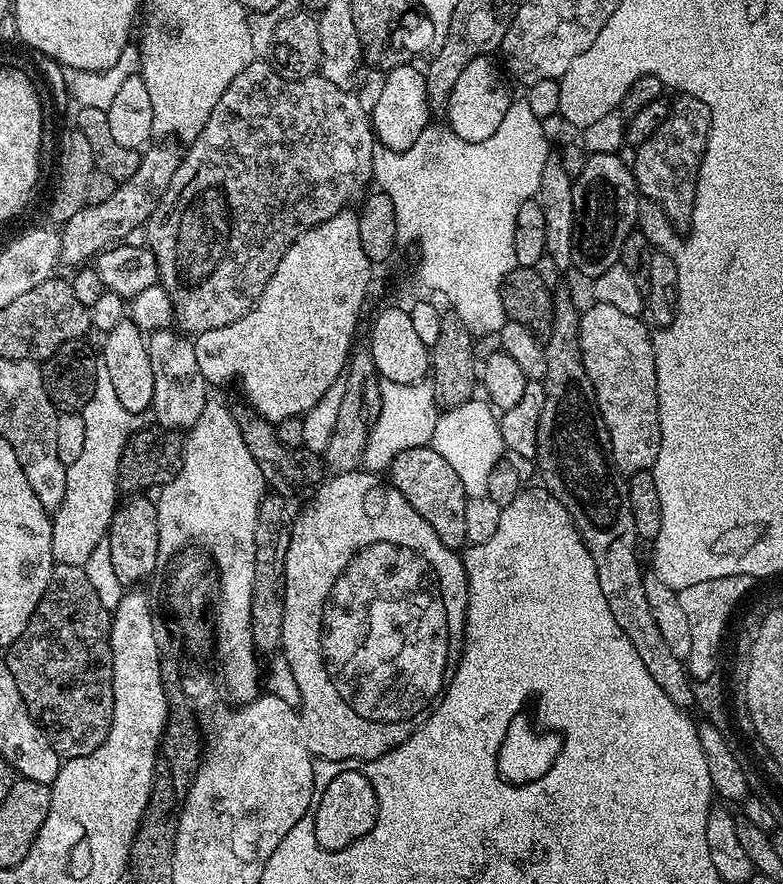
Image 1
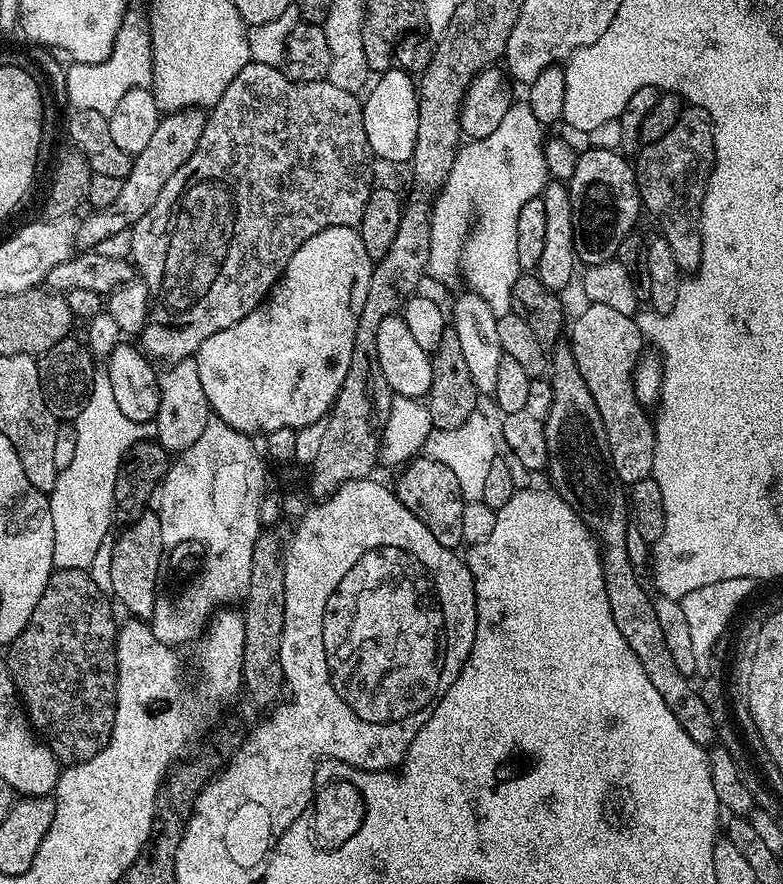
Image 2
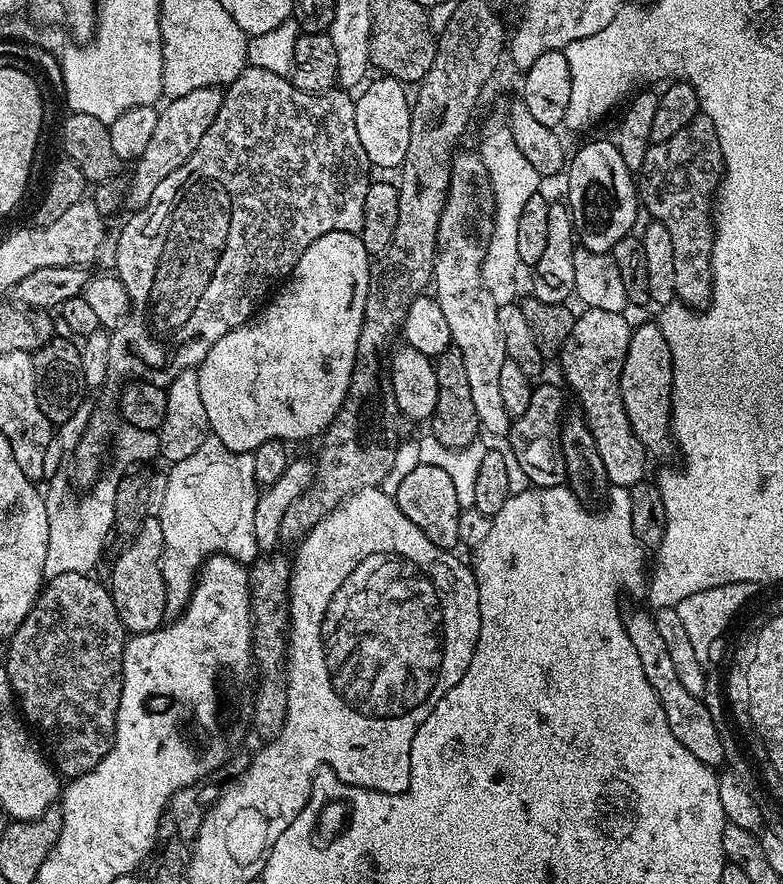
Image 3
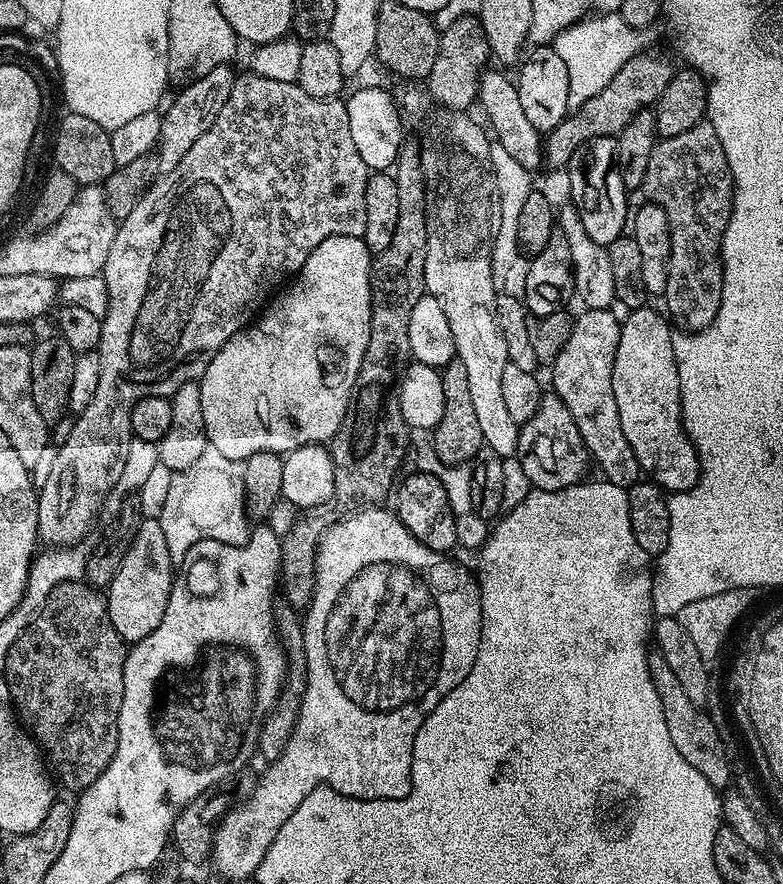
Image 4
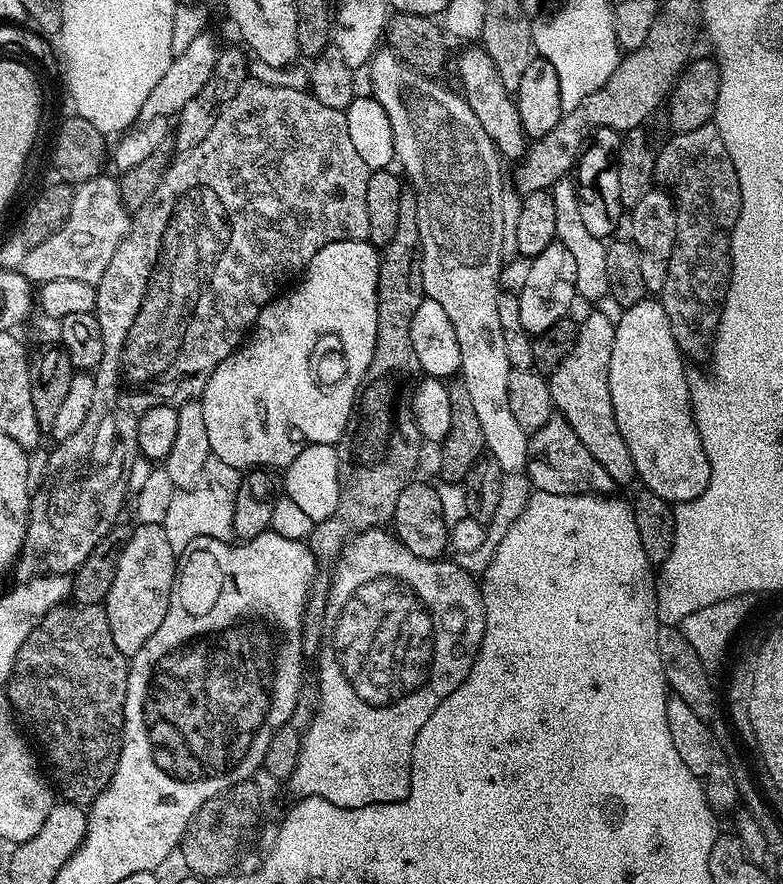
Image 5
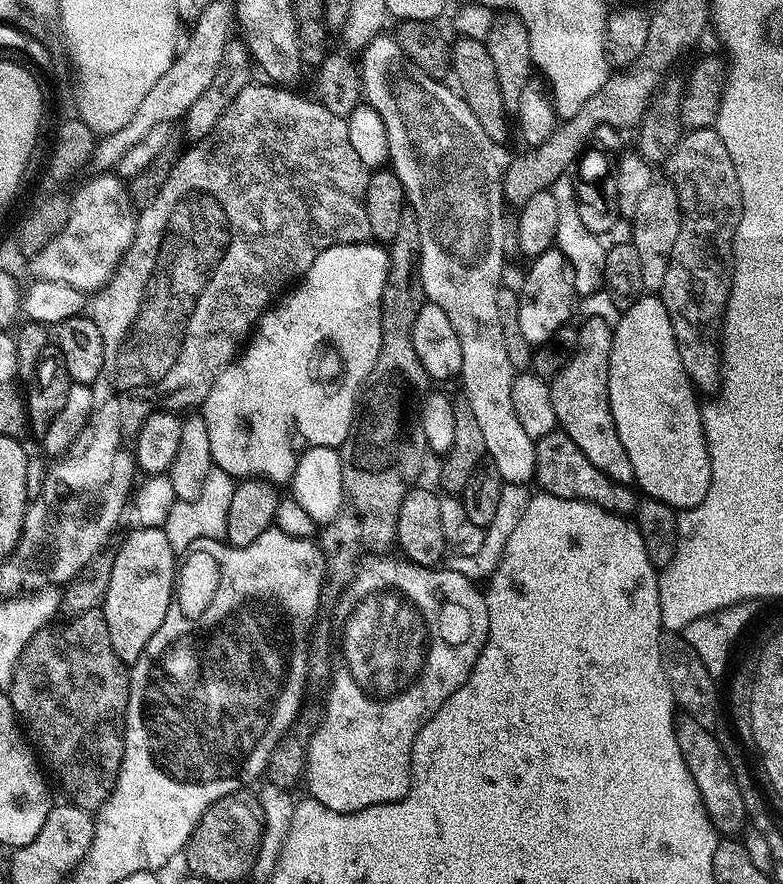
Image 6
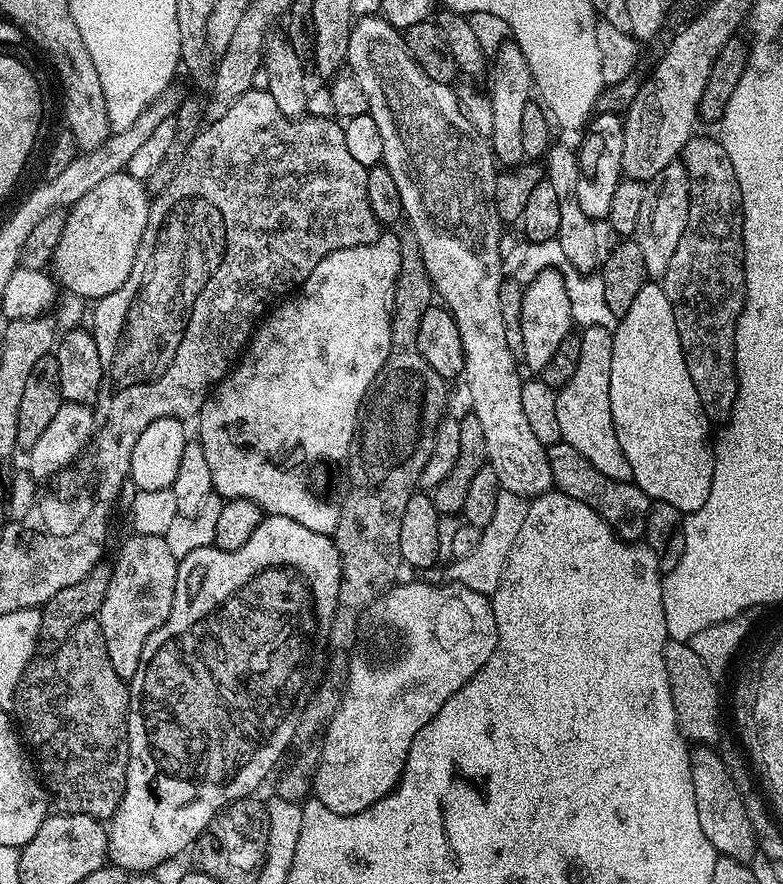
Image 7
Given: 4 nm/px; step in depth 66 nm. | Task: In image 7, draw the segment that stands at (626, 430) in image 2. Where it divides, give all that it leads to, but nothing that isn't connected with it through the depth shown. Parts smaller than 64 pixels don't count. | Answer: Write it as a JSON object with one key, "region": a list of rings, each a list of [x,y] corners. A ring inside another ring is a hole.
{"region":[[[590,326],[585,327],[579,337],[578,366],[570,382],[566,382],[566,386],[559,388],[556,393],[561,441],[574,446],[574,450],[578,450],[578,454],[582,454],[582,458],[586,458],[594,470],[606,474],[606,478],[614,478],[614,482],[629,482],[632,480],[630,462],[626,454],[622,454],[622,442],[618,442],[610,410],[612,332],[602,326]]]}

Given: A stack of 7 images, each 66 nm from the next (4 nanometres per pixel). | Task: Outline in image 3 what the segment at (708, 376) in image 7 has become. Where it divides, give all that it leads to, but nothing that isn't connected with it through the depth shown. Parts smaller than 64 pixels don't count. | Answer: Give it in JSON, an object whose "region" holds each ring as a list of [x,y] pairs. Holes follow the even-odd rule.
{"region":[[[703,114],[695,116],[674,138],[666,142],[651,143],[646,150],[646,158],[638,171],[638,199],[643,211],[649,212],[652,220],[662,222],[670,234],[670,243],[674,245],[674,286],[676,300],[693,309],[703,310],[712,301],[712,251],[716,226],[714,223],[714,201],[720,182],[724,178],[724,155],[714,130],[714,122]]]}

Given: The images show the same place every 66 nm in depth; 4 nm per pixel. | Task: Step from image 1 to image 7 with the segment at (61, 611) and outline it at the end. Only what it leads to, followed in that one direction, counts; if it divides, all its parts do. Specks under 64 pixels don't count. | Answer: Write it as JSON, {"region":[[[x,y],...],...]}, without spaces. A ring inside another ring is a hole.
{"region":[[[99,619],[78,622],[68,637],[49,652],[52,652],[49,656],[44,656],[41,660],[33,659],[29,663],[16,688],[14,720],[19,735],[31,751],[32,748],[36,751],[36,760],[40,763],[39,779],[51,803],[59,811],[86,814],[101,822],[111,821],[126,790],[129,685],[118,678],[110,663],[110,653],[106,651],[106,638],[102,638]]]}

